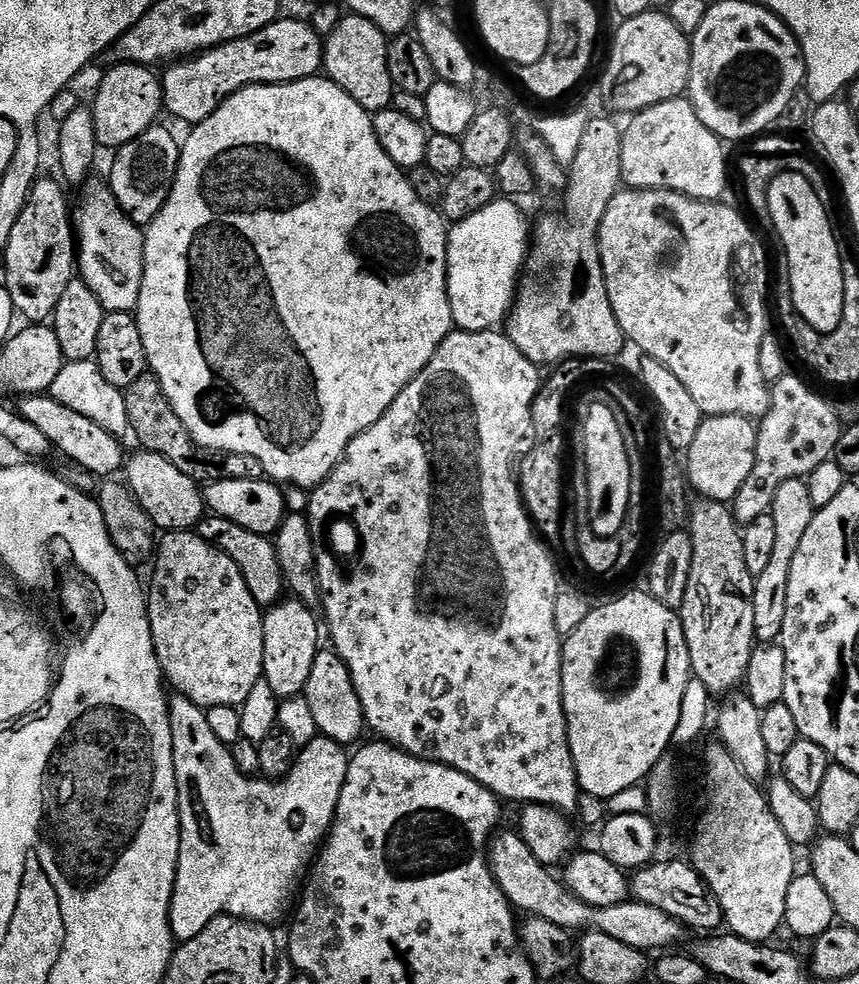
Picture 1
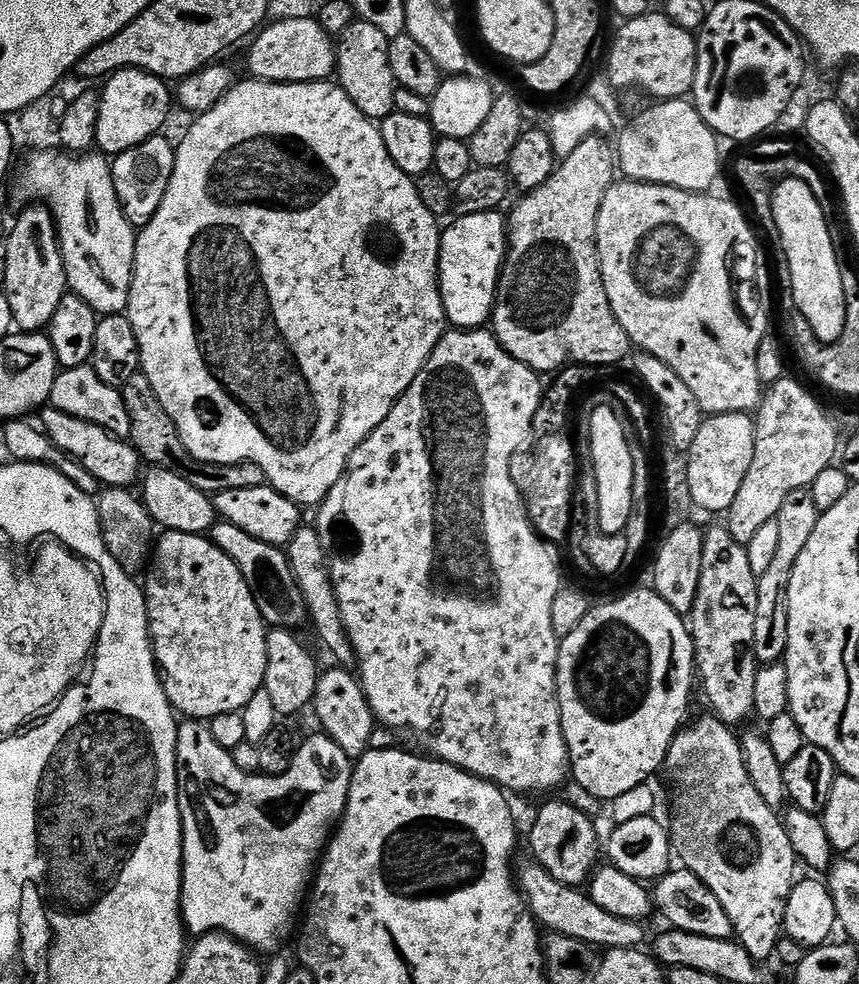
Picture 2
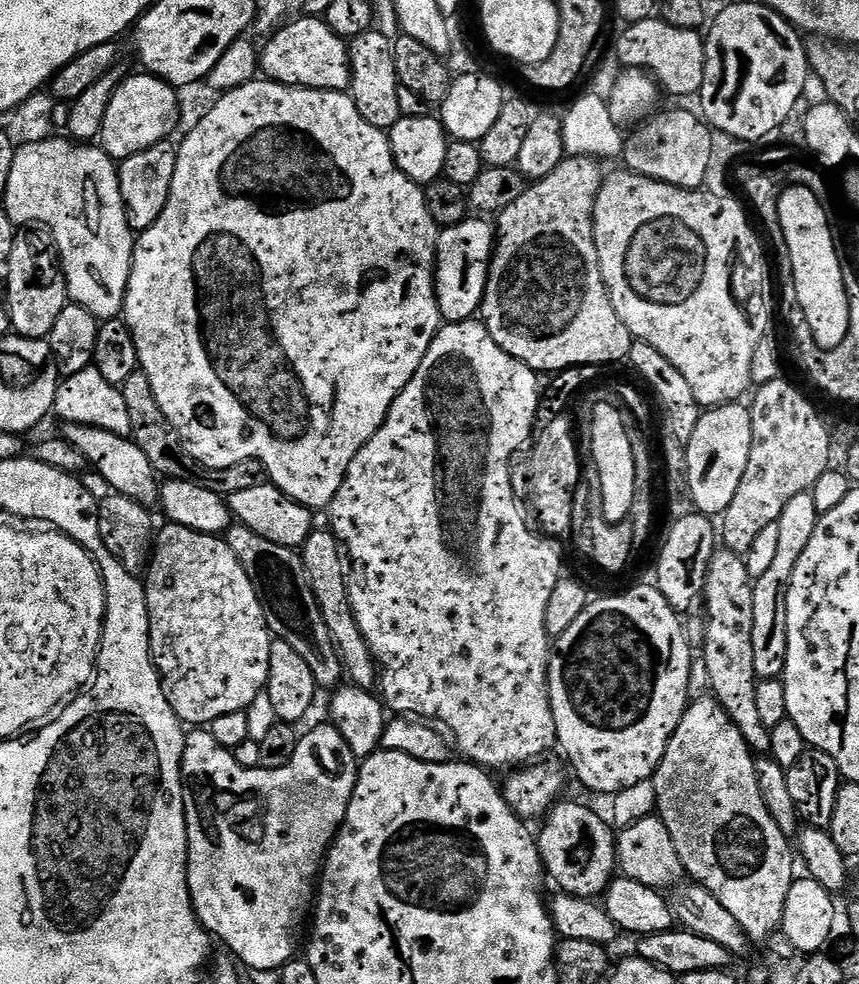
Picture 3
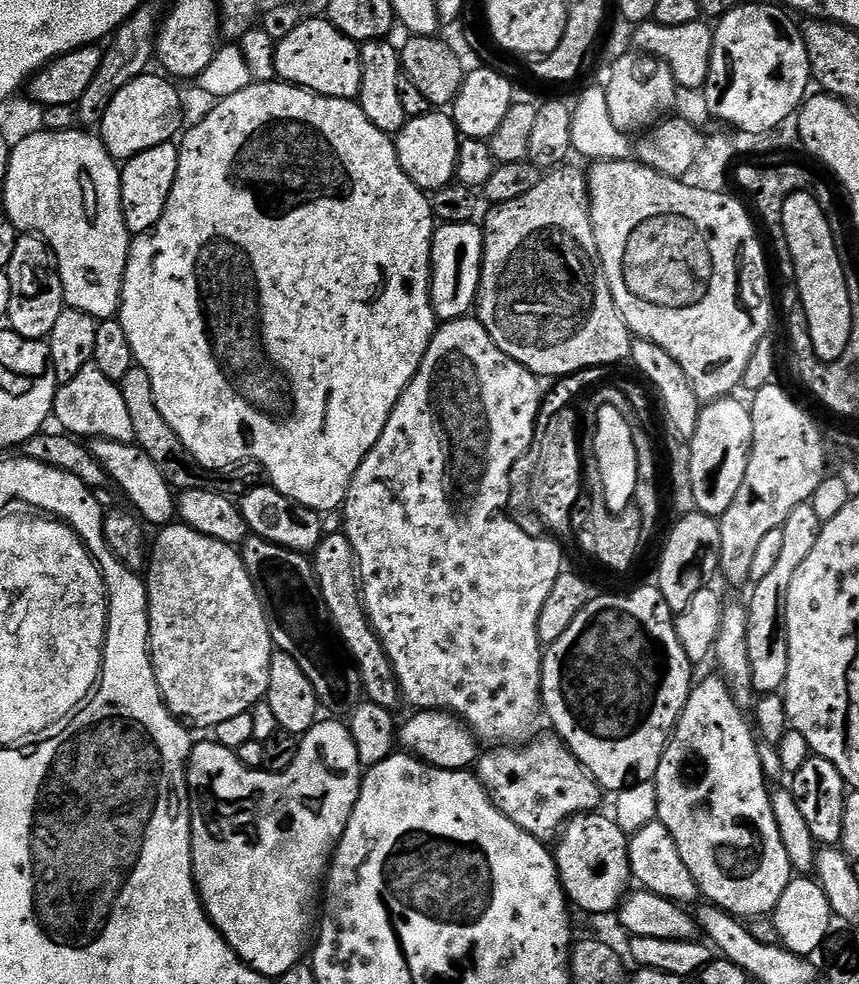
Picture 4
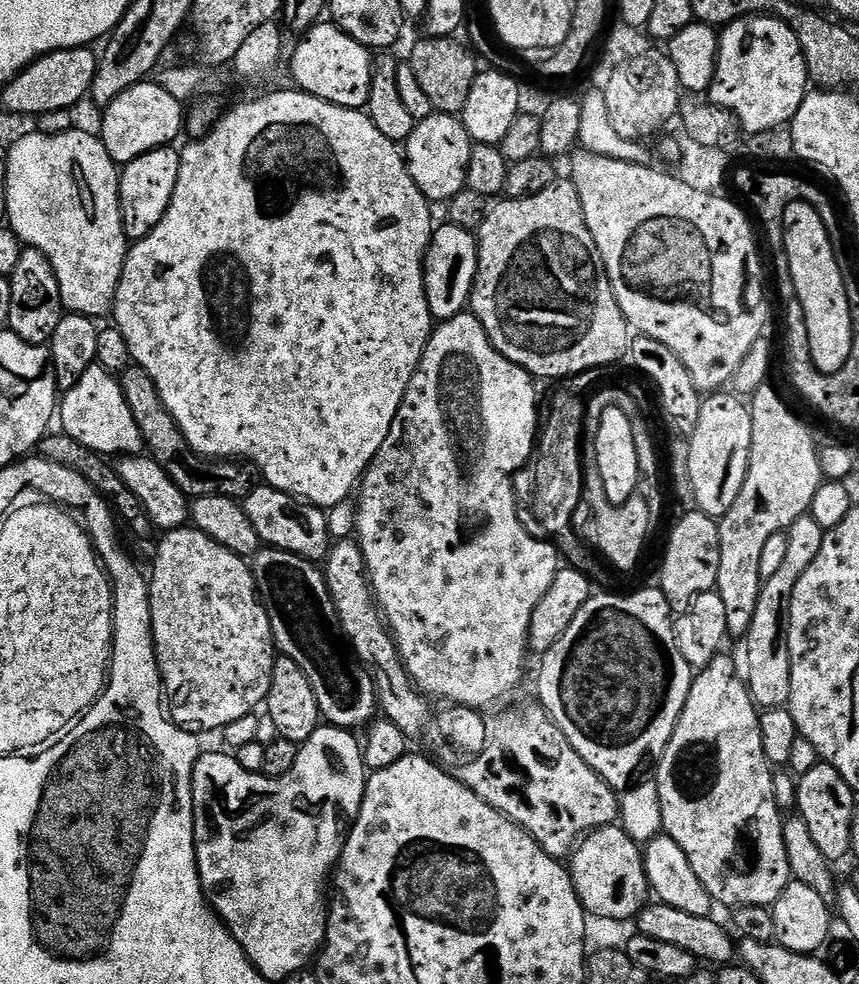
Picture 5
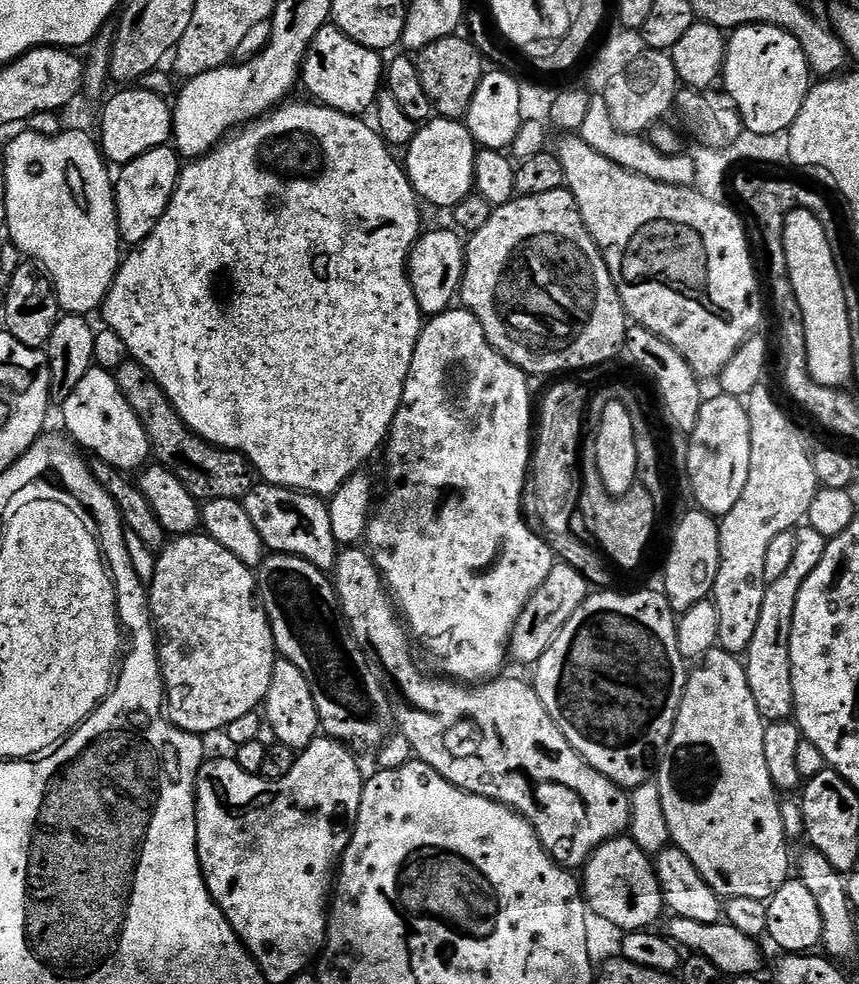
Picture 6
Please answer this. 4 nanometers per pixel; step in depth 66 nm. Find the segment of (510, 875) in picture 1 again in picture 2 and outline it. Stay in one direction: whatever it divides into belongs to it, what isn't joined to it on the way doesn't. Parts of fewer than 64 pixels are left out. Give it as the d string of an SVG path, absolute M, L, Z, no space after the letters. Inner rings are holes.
M529 862L521 868L519 865L518 887L537 924L549 933L578 938L578 942L591 947L593 944L594 947L600 948L599 950L638 948L645 943L643 923L606 914L606 910L602 910L602 906L598 906L598 902L594 902L587 891L558 882L558 878L549 874L541 864Z

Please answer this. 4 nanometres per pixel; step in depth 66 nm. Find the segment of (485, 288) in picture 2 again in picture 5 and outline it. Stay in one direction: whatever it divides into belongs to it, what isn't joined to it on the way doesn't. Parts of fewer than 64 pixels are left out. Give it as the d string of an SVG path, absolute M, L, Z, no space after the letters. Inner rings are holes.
M449 222L432 233L428 251L424 253L424 290L433 321L443 322L461 315L469 307L478 266L476 236L471 231Z

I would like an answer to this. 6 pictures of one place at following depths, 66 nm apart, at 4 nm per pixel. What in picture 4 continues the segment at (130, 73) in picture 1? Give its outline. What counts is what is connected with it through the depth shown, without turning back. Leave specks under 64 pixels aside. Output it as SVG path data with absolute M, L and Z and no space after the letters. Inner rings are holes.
M152 75L139 76L134 78L134 82L122 86L122 90L114 94L110 106L106 106L106 114L98 126L98 135L117 162L126 162L142 154L142 150L154 150L154 146L175 141L181 131L181 89L163 75Z

